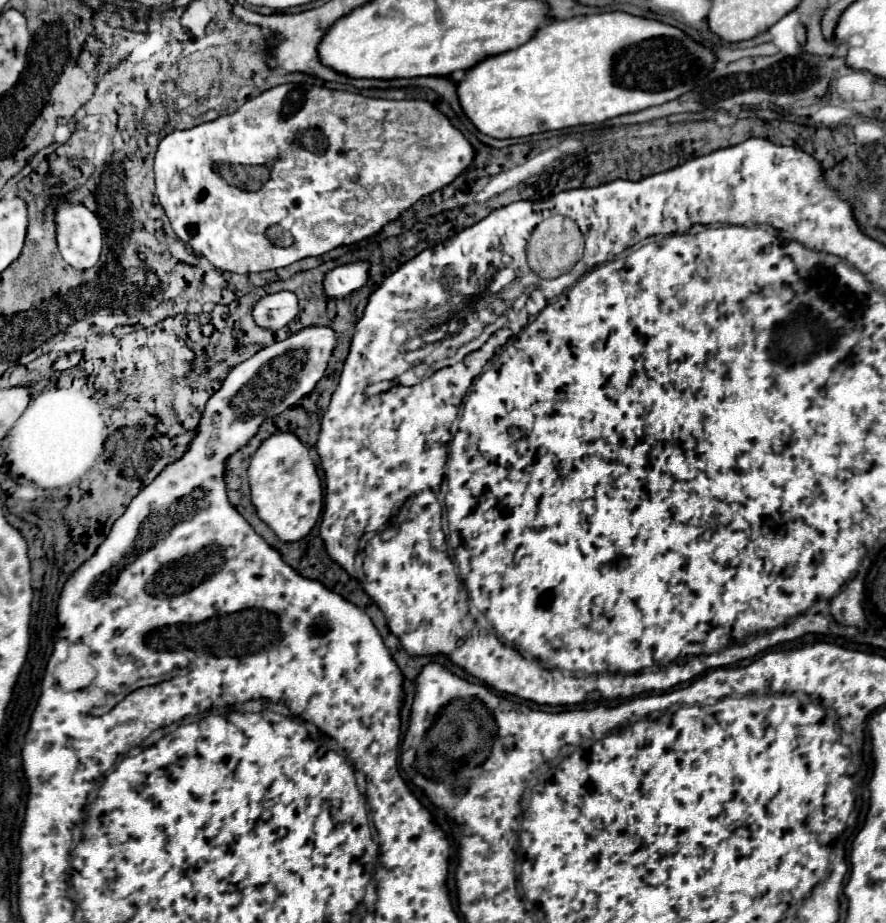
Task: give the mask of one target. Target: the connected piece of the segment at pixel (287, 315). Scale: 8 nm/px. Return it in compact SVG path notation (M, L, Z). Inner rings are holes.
M279 291L261 297L253 307L253 321L261 329L283 329L298 314L298 299L291 291Z

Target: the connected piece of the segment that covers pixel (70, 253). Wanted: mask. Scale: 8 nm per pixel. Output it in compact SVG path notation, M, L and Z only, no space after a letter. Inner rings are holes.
M57 203L55 225L61 235L61 255L71 267L89 269L99 261L101 223L83 203Z

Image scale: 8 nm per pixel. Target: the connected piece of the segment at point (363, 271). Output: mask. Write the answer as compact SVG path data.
M353 263L353 265L343 265L333 269L331 273L325 275L325 293L335 299L343 299L351 291L363 287L367 283L367 263Z

